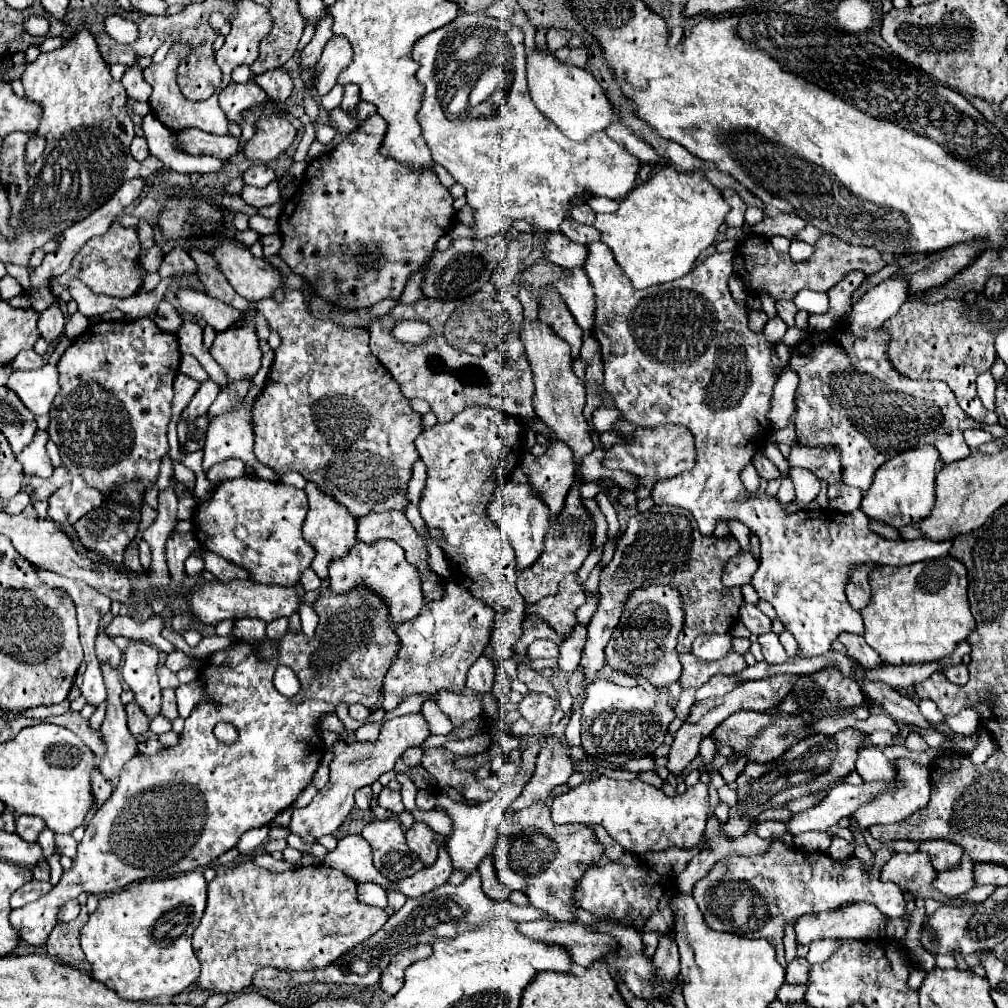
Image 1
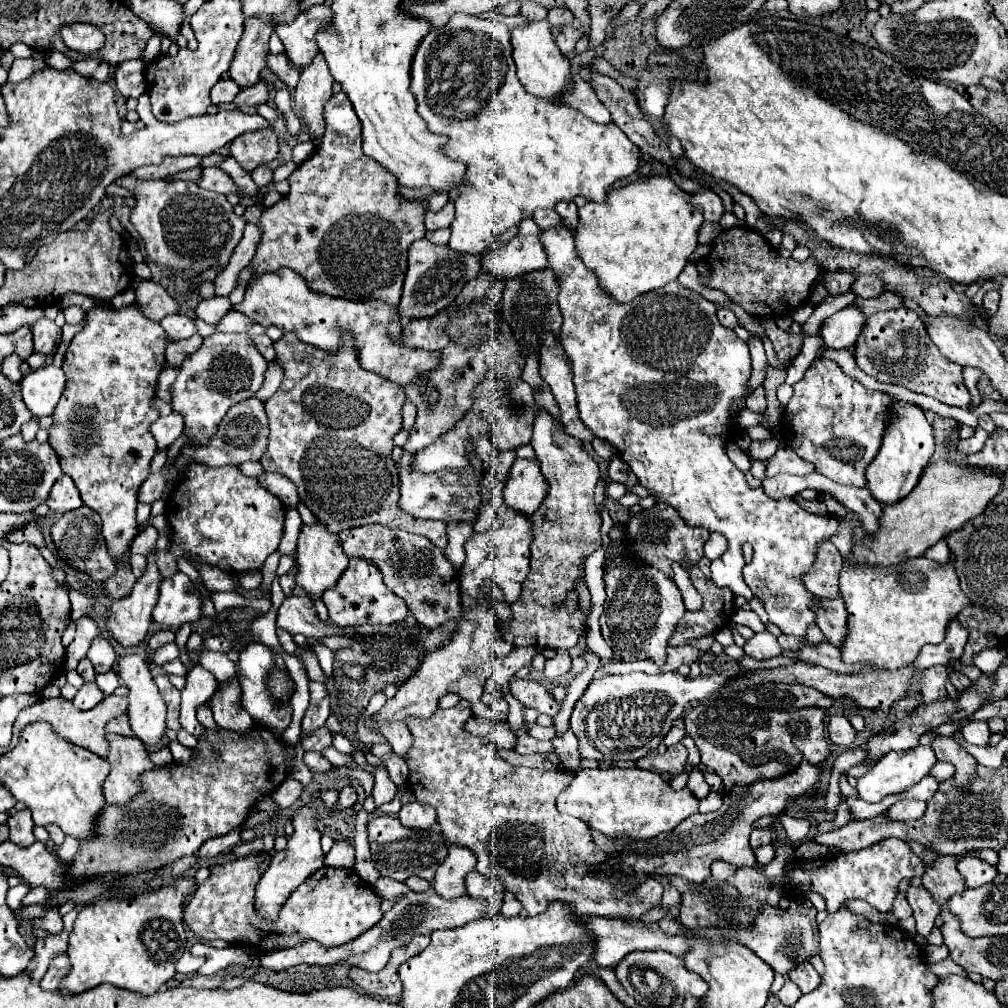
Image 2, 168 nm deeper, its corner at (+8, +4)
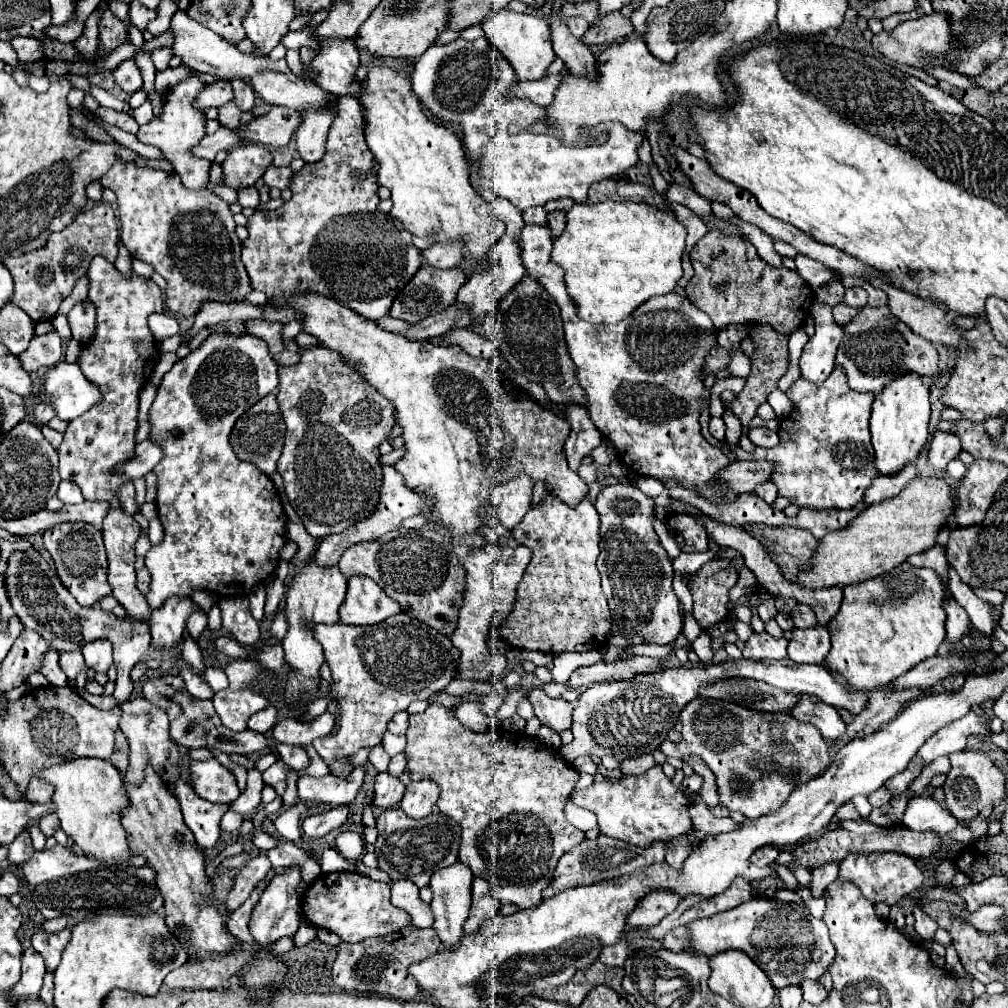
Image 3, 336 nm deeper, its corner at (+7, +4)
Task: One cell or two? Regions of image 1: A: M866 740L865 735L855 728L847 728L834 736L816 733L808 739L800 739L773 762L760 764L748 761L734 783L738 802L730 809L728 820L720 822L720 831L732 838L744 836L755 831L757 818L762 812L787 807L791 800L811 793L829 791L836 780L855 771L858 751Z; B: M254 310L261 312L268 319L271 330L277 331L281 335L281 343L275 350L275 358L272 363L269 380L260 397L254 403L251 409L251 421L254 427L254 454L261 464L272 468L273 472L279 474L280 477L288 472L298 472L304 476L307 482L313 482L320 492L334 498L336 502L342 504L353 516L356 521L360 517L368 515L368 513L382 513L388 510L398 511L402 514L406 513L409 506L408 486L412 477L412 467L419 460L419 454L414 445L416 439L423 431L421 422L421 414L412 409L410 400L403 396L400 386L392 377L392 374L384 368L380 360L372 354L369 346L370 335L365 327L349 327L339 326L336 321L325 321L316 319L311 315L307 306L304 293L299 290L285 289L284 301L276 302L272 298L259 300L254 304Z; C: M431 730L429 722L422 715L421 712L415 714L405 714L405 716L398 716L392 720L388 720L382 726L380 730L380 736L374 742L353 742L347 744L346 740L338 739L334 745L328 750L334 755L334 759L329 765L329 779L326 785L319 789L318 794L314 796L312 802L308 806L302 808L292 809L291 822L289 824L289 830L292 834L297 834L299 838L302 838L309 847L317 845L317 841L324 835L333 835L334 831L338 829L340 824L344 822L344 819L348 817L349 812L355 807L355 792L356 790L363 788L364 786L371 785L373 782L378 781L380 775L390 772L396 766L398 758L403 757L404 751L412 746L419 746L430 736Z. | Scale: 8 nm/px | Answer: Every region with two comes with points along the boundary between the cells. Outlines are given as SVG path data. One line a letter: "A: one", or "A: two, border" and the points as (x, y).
A: one
B: one
C: one

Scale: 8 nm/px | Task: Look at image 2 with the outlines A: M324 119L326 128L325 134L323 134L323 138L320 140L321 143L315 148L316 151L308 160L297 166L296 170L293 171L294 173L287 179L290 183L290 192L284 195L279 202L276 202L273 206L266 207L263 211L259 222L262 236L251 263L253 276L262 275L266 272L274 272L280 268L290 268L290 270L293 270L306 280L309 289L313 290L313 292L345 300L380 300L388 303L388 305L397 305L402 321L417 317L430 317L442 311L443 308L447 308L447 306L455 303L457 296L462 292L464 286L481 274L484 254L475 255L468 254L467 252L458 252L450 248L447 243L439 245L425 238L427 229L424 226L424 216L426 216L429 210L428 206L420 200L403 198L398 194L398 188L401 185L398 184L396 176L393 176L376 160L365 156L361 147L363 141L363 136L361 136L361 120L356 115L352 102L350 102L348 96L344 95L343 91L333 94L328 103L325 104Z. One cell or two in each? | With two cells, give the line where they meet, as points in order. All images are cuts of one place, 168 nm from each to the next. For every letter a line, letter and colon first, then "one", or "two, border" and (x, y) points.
A: two, border (424, 237), (416, 239), (406, 250), (407, 261), (402, 291), (399, 302), (396, 304)

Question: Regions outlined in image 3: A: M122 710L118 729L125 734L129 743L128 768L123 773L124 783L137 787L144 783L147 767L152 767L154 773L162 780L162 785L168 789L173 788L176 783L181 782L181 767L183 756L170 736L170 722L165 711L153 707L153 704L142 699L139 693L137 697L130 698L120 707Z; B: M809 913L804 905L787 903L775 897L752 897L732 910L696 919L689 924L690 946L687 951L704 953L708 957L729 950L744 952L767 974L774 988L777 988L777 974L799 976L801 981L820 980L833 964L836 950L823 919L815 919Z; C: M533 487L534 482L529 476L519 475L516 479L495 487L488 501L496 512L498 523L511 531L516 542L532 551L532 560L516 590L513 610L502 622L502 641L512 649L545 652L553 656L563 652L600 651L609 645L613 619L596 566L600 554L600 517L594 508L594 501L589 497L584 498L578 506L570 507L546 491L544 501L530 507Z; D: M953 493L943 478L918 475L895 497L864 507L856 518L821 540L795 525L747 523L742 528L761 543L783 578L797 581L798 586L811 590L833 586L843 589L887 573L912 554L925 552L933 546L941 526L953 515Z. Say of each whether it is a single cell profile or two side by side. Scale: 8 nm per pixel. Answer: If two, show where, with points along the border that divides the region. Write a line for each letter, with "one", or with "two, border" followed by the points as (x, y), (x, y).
A: one
B: one
C: two, border (530, 507), (523, 518), (509, 530)
D: two, border (818, 540), (807, 563), (796, 575), (796, 580)

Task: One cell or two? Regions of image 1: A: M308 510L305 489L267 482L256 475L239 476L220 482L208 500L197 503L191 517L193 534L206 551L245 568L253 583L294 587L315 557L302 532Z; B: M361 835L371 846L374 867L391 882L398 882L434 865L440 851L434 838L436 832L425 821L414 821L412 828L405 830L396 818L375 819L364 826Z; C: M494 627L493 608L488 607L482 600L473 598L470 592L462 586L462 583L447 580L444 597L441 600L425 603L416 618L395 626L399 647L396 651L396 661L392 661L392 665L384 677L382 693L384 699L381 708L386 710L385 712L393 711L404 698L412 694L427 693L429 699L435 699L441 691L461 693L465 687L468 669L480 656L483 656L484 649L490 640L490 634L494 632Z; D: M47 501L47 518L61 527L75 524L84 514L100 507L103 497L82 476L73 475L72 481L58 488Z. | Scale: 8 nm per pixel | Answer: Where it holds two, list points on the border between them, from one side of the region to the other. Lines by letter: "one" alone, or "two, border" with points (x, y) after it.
A: one
B: two, border (406, 830), (404, 837), (407, 845), (425, 866)
C: one
D: one

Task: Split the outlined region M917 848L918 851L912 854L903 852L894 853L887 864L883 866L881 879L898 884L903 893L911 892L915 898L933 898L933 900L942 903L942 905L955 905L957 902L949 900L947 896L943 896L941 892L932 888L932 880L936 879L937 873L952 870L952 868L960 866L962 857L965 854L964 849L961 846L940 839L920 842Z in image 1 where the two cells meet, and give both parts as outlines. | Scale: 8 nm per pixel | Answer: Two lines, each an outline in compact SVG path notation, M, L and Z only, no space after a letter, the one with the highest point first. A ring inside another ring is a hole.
M940 839L920 842L917 848L918 851L930 857L932 868L936 873L957 868L965 854L961 846Z
M920 851L912 854L894 853L881 870L881 879L898 884L903 893L911 892L915 898L920 899L933 898L942 905L955 905L957 902L932 888L932 880L936 879L936 875L930 857Z

